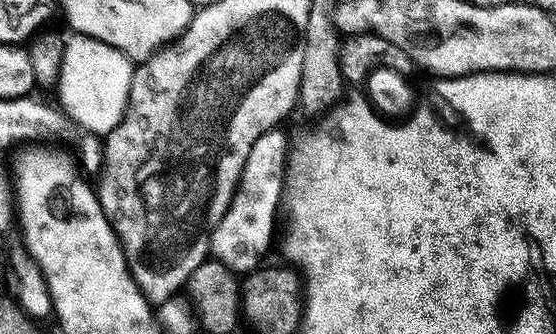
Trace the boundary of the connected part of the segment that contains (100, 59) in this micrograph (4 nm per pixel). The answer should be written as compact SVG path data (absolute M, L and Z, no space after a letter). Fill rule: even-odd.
M75 33L75 42L71 42L71 50L63 50L63 55L66 58L71 58L71 62L67 62L67 70L61 68L59 73L57 93L59 93L60 103L58 102L58 105L70 121L72 118L76 122L76 127L82 128L88 134L106 136L113 128L117 128L117 124L123 119L123 113L127 110L133 63L131 59L123 62L125 56L119 58L122 53L119 51L118 54L115 54L117 48L111 47L107 50L109 44L105 44L96 38L87 42L88 39L89 36Z

